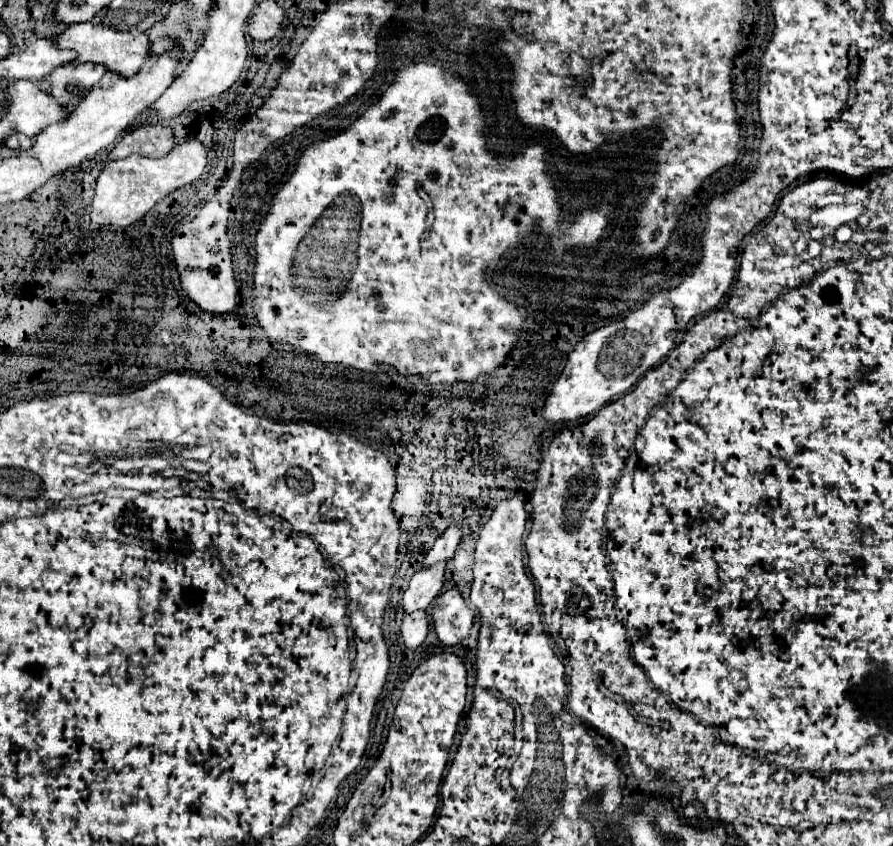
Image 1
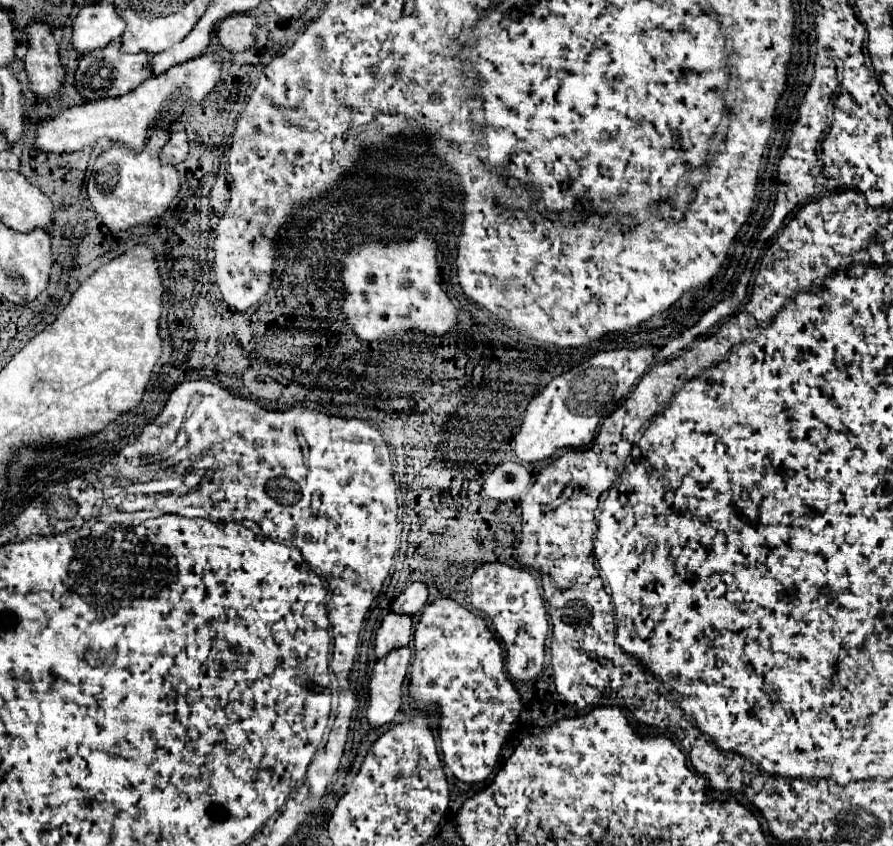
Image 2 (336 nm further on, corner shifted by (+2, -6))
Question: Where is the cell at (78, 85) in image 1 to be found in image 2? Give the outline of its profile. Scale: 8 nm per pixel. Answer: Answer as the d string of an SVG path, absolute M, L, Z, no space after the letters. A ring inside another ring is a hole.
M114 41L102 51L94 51L94 55L84 55L78 63L76 75L74 75L74 85L76 91L84 101L98 101L104 97L118 97L124 95L126 91L132 91L142 83L146 77L152 75L152 71L146 67L148 55L146 53L136 53L136 55L126 55L120 53L120 43Z

